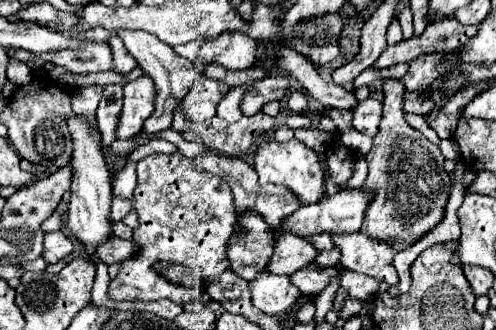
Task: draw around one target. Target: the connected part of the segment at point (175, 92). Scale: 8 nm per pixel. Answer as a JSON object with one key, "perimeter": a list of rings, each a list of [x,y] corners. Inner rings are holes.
{"perimeter":[[[119,29],[117,35],[125,43],[127,51],[143,67],[143,71],[155,79],[155,87],[159,91],[157,105],[155,105],[157,111],[143,125],[143,133],[149,135],[149,133],[159,133],[159,131],[169,129],[171,127],[171,121],[173,121],[171,119],[171,107],[175,107],[175,99],[183,97],[193,87],[193,83],[195,83],[195,67],[193,67],[193,61],[177,55],[169,45],[161,43],[155,35],[151,35],[147,31],[127,31],[127,29]]]}

